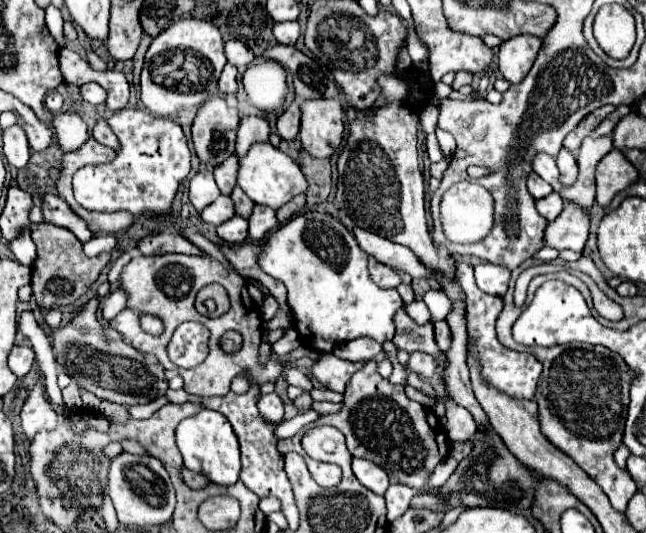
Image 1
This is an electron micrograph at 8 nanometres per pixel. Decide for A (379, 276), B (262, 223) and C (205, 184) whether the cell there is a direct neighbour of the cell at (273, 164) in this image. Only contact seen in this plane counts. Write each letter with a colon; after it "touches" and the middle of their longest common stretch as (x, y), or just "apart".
A: apart
B: touches (266, 205)
C: apart

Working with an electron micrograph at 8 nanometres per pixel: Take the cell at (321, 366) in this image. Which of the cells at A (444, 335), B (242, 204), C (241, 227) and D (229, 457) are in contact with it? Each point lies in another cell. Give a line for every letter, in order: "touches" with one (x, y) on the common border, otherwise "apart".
A: apart
B: apart
C: apart
D: apart

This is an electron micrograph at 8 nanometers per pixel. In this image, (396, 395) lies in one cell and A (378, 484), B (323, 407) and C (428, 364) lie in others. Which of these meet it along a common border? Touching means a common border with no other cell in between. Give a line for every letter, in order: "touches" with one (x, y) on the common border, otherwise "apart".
A: touches (376, 464)
B: touches (334, 413)
C: apart

